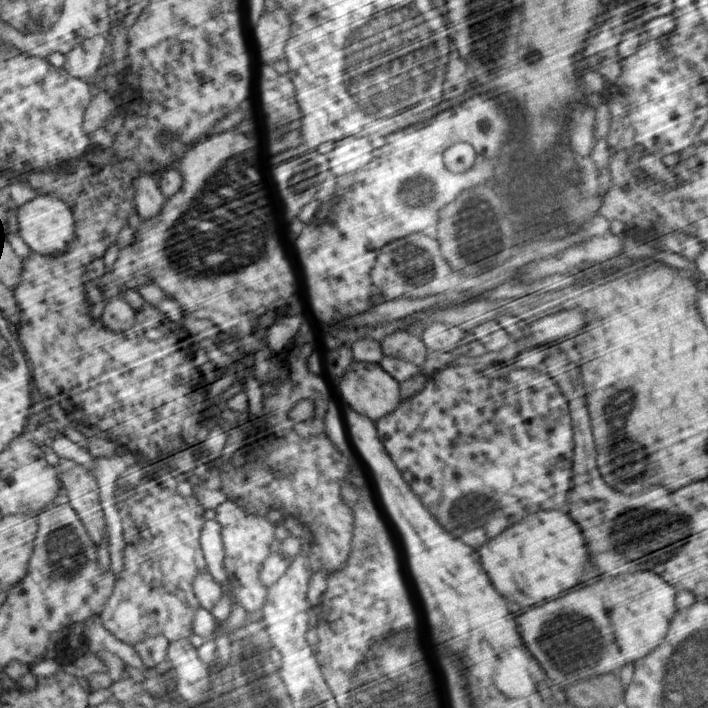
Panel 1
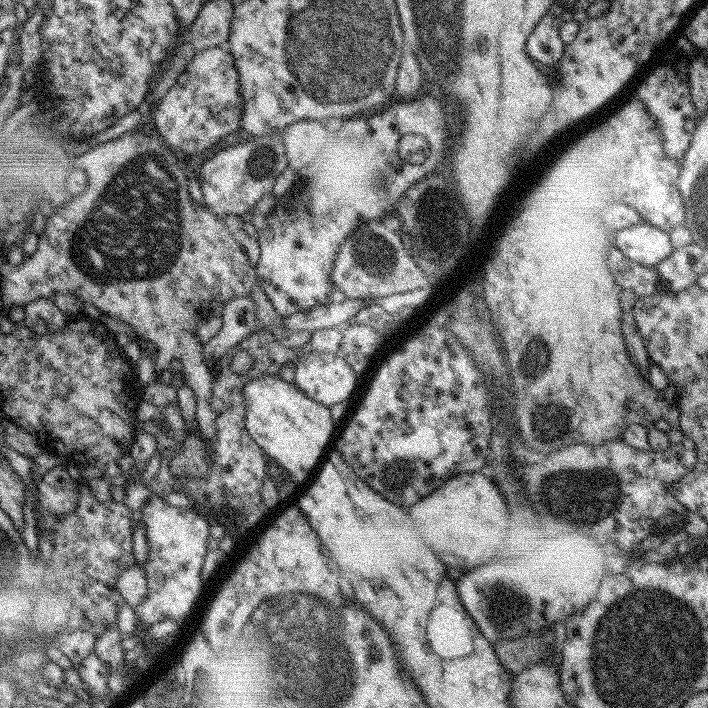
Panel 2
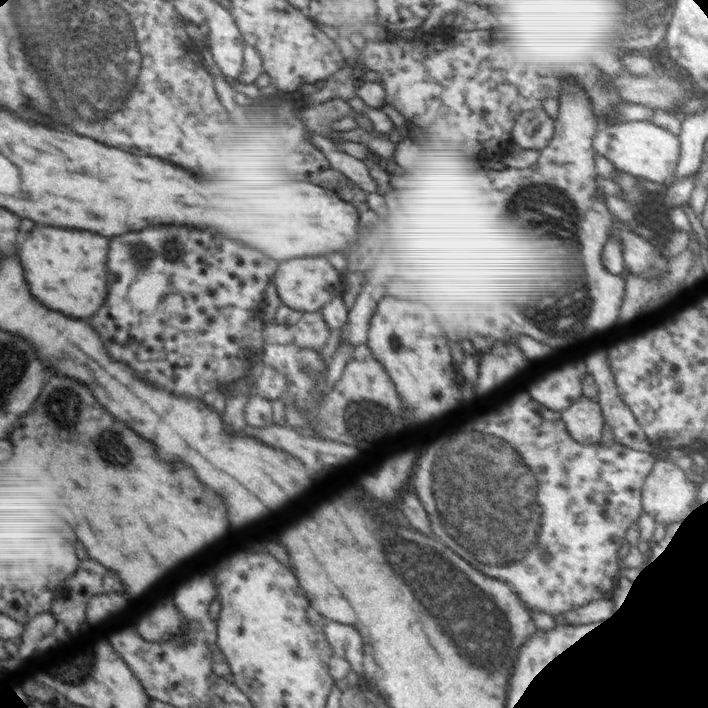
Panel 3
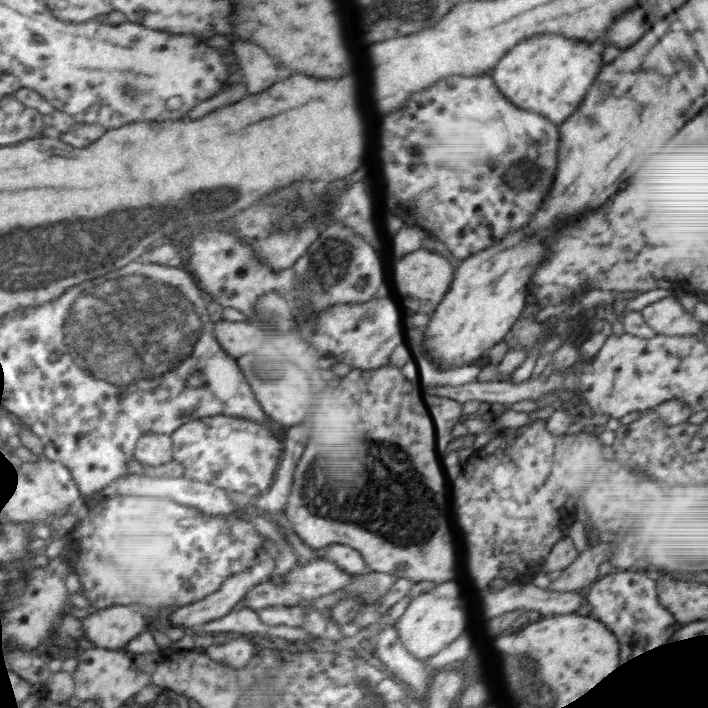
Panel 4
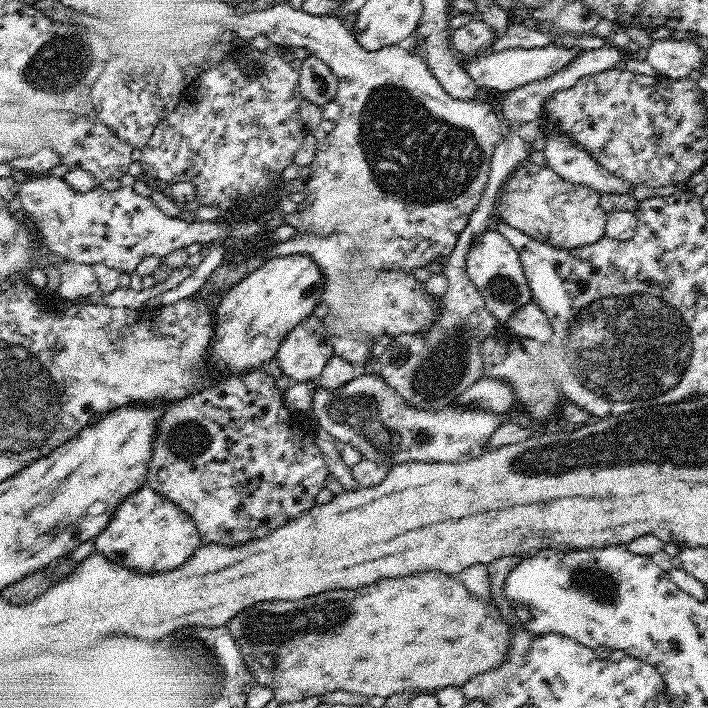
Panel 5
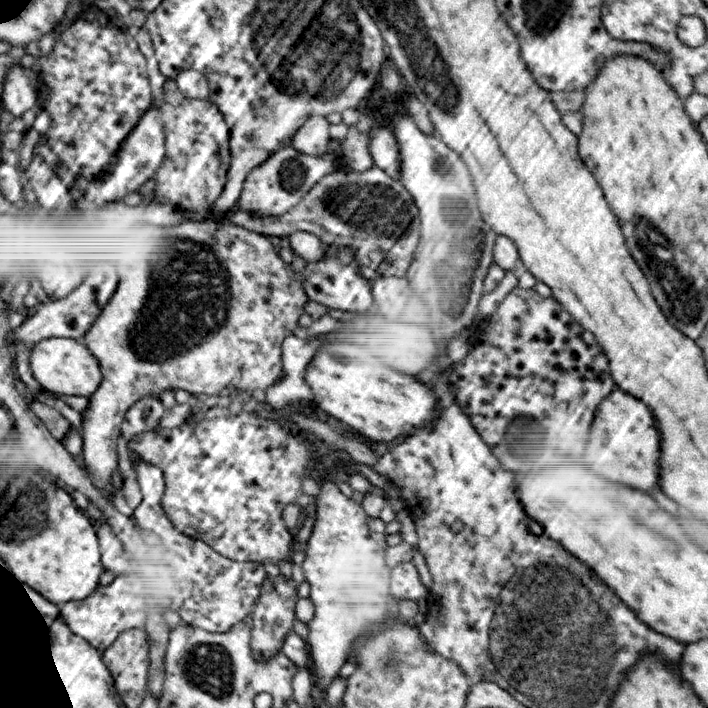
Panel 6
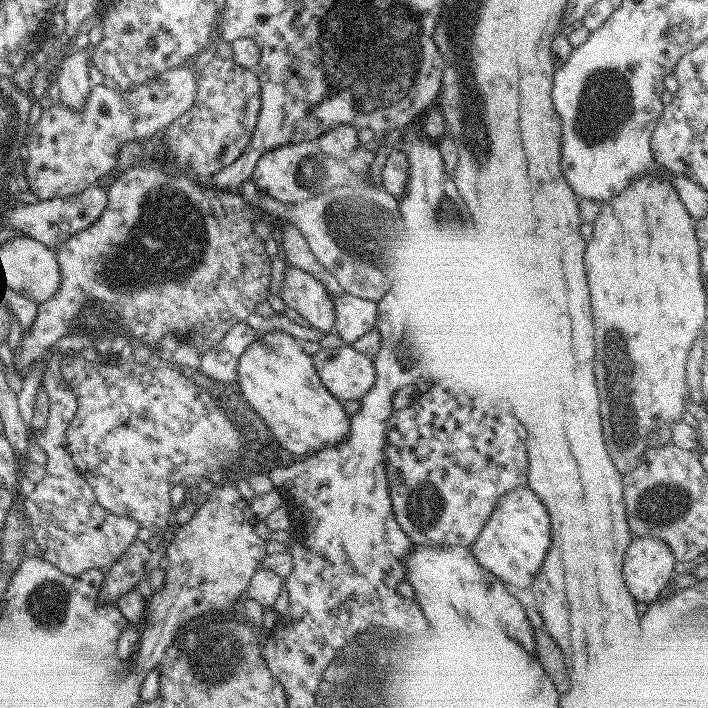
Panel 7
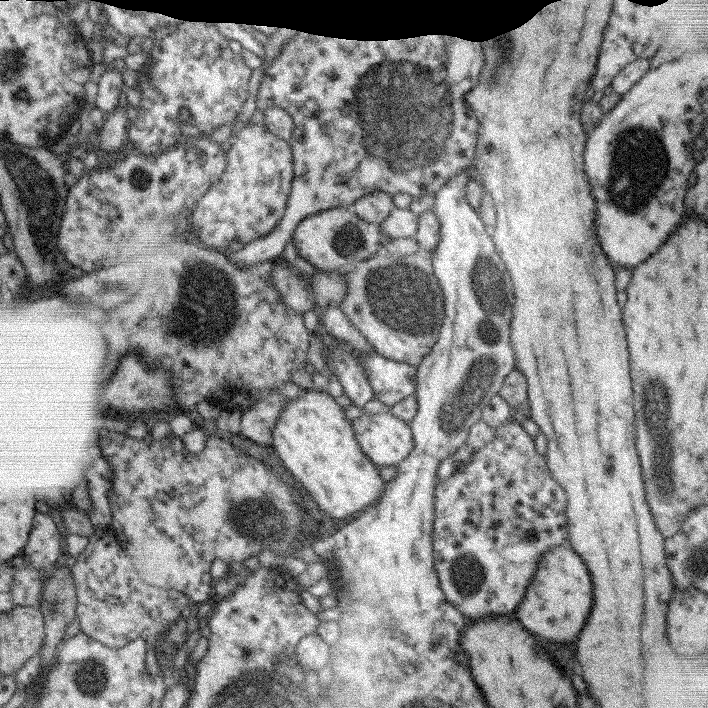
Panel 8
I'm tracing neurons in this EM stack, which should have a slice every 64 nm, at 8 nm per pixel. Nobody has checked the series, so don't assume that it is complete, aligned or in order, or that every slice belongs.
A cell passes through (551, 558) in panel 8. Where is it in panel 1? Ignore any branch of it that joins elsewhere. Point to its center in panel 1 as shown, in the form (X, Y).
(541, 558)

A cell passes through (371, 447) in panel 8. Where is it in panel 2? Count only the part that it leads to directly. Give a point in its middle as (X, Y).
(326, 378)

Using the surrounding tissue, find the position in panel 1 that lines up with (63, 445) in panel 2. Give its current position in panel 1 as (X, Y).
(132, 445)

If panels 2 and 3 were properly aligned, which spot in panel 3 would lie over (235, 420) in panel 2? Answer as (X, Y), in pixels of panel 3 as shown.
(327, 184)

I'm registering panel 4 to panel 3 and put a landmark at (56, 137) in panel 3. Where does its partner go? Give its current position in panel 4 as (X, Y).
(672, 123)

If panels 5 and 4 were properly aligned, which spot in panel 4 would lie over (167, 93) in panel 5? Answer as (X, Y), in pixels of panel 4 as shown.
(590, 519)

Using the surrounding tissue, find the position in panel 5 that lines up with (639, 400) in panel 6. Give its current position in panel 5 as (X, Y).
(186, 557)

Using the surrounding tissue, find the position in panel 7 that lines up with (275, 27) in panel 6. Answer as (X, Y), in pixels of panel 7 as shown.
(346, 29)

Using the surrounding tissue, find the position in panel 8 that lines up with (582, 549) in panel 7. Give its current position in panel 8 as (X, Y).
(627, 612)

